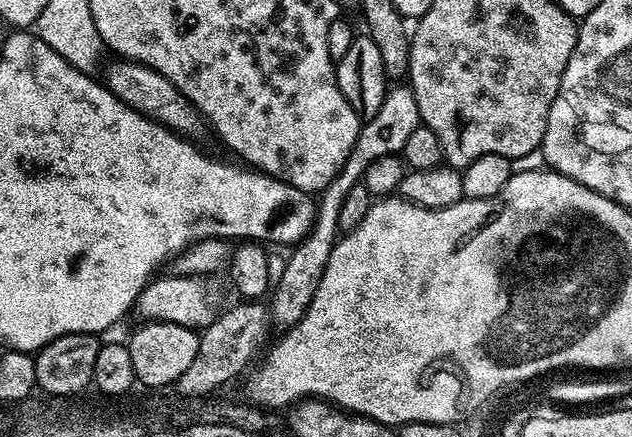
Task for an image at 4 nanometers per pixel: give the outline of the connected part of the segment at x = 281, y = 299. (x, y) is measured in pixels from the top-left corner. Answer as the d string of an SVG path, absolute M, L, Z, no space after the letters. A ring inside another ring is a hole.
M318 195L315 214L311 224L311 231L302 240L294 243L292 254L286 255L285 272L277 287L269 294L269 309L272 319L279 322L283 328L295 325L309 308L313 300L313 292L317 292L317 284L321 284L321 276L325 276L325 264L329 264L329 256L333 252L335 243L340 237L337 215L341 213L341 206L327 206L327 197Z

